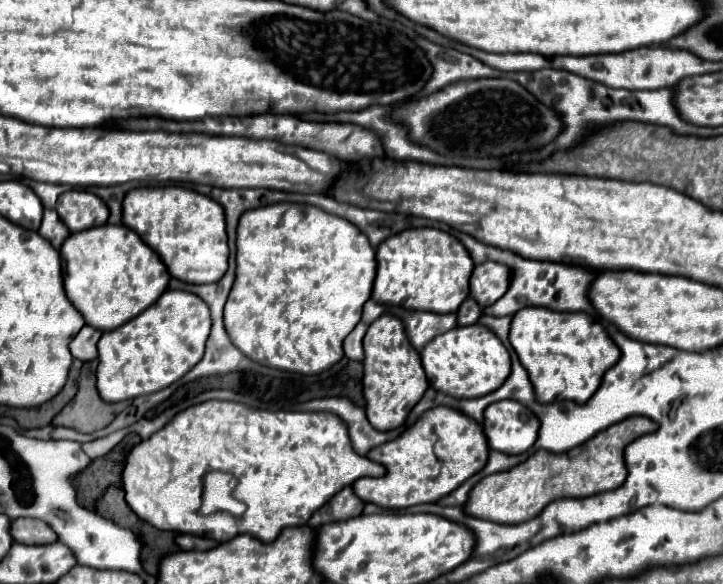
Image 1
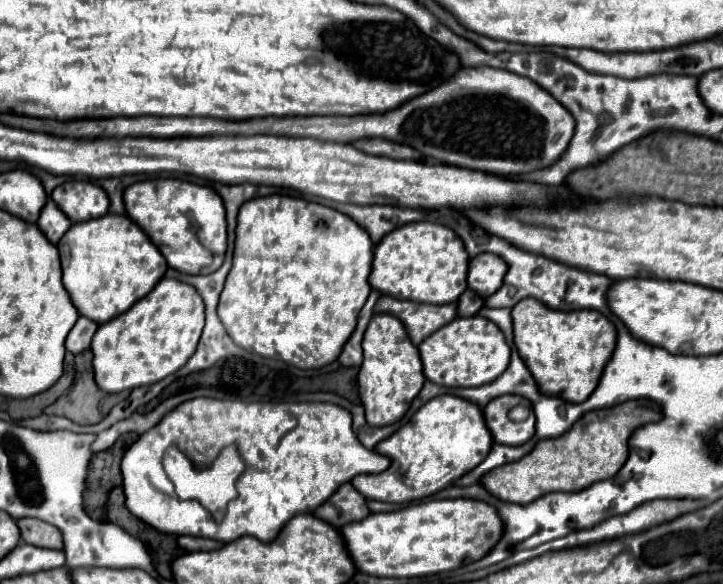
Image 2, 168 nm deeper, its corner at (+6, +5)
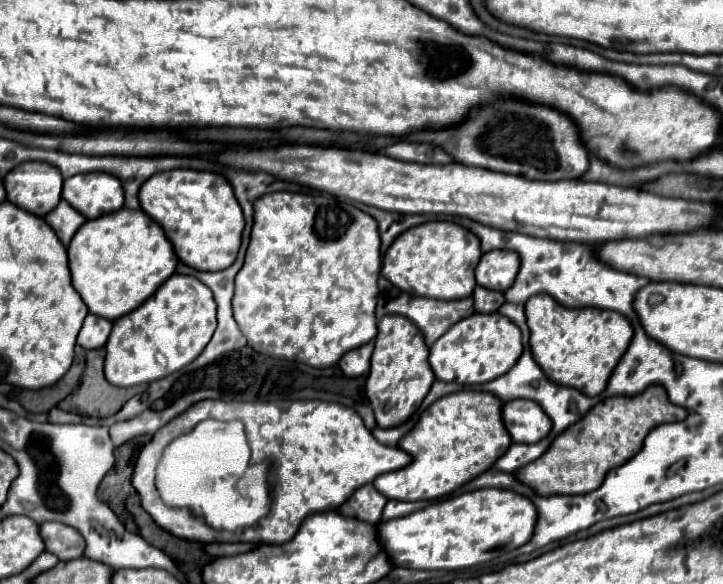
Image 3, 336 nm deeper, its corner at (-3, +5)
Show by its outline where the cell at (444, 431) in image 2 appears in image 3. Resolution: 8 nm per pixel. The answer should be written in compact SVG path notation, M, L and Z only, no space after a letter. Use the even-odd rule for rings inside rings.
M481 391L451 393L425 409L413 431L399 441L399 449L409 453L413 461L399 471L377 477L373 485L387 499L441 499L487 471L509 449L509 445L511 437L501 421L501 401L495 395Z

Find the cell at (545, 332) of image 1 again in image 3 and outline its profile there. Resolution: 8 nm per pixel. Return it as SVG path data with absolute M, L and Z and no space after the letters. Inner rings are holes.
M533 295L525 303L525 315L531 331L531 353L543 373L553 383L579 389L587 397L595 397L607 387L611 371L633 337L633 329L621 313L593 307L567 309L551 295Z

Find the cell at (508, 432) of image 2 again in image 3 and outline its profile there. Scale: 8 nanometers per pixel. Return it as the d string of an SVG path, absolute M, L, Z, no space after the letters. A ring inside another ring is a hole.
M513 399L505 403L501 415L513 443L537 443L551 431L545 411L529 399Z

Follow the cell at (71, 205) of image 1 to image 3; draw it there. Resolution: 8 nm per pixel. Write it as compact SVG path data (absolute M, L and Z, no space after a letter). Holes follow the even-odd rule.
M85 173L63 183L61 197L81 211L87 219L119 211L123 207L123 191L117 177L109 173Z

